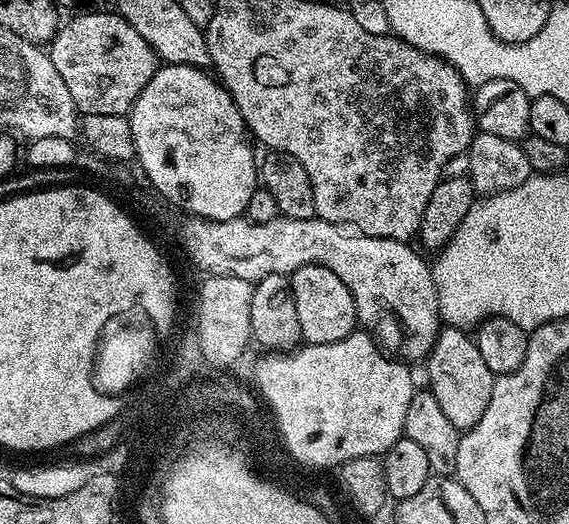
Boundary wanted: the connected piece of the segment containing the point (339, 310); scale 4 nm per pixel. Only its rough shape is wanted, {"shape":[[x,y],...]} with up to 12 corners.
{"shape":[[326,267],[290,275],[300,336],[338,343],[357,332],[354,296]]}

